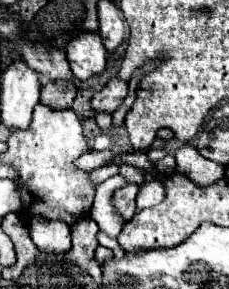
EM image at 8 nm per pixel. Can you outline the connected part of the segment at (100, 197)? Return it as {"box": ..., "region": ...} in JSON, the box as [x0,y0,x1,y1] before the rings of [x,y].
{"box":[89,174,129,238],"region":[[[117,174],[117,176],[101,182],[97,192],[95,192],[95,202],[93,202],[93,208],[91,208],[89,216],[97,222],[99,230],[105,232],[109,238],[117,238],[121,228],[123,228],[123,218],[117,214],[111,198],[113,198],[113,192],[117,188],[123,188],[127,184],[129,182],[125,180],[125,176]]]}

